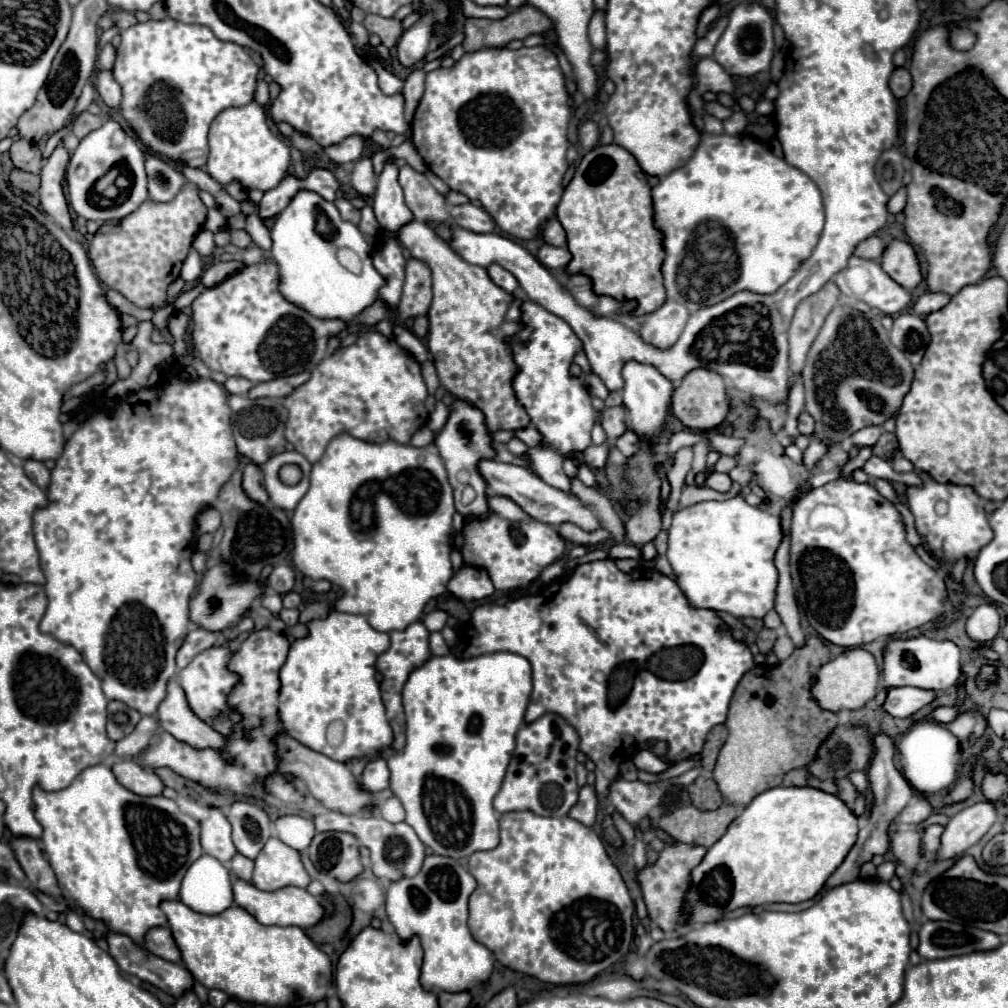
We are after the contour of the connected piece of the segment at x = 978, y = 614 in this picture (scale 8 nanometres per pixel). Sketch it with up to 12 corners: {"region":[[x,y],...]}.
{"region":[[993,604],[977,606],[967,620],[967,634],[989,644],[1001,620]]}

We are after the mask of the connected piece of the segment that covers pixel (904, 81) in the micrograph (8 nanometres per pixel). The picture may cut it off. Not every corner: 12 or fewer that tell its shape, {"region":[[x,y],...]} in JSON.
{"region":[[895,68],[889,88],[897,98],[911,90],[907,68]]}

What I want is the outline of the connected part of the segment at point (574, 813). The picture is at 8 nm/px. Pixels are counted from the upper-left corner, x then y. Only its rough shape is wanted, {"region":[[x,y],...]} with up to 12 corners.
{"region":[[591,786],[579,790],[579,800],[569,810],[573,820],[595,824],[597,796]]}

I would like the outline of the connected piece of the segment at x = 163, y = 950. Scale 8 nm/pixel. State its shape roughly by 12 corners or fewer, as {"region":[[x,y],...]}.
{"region":[[169,926],[153,928],[143,946],[163,960],[181,964]]}

